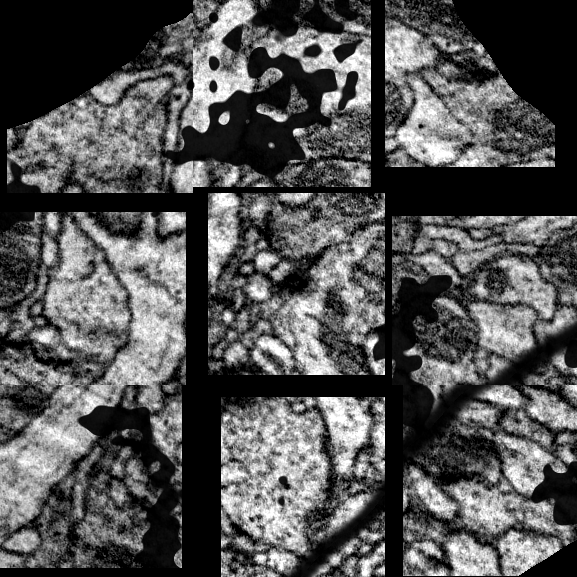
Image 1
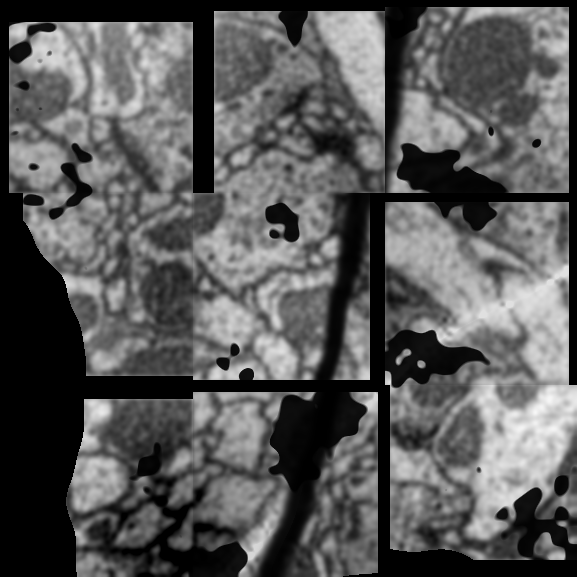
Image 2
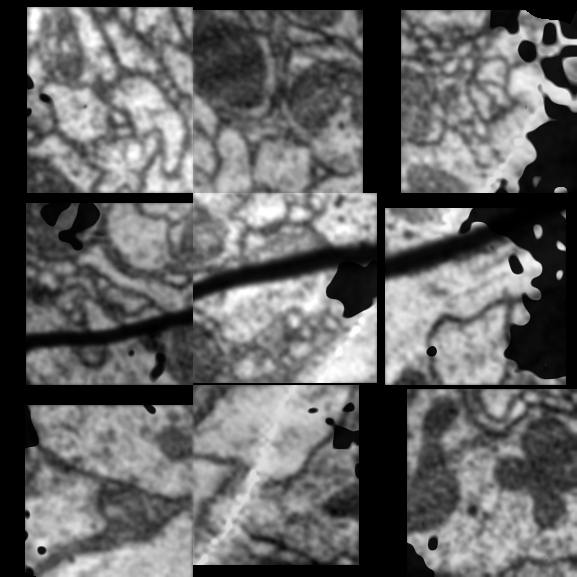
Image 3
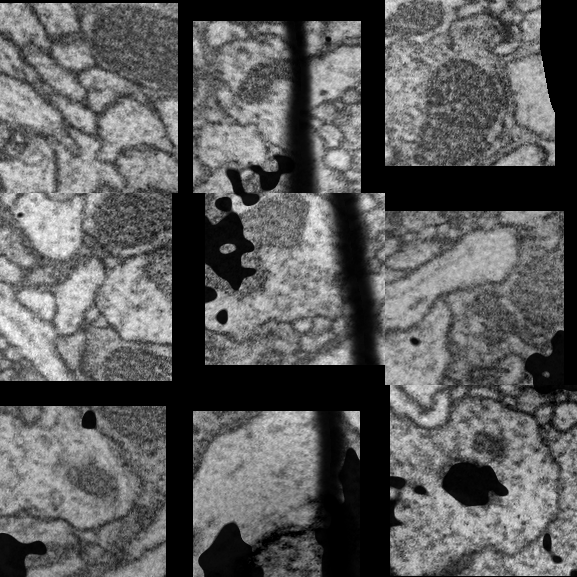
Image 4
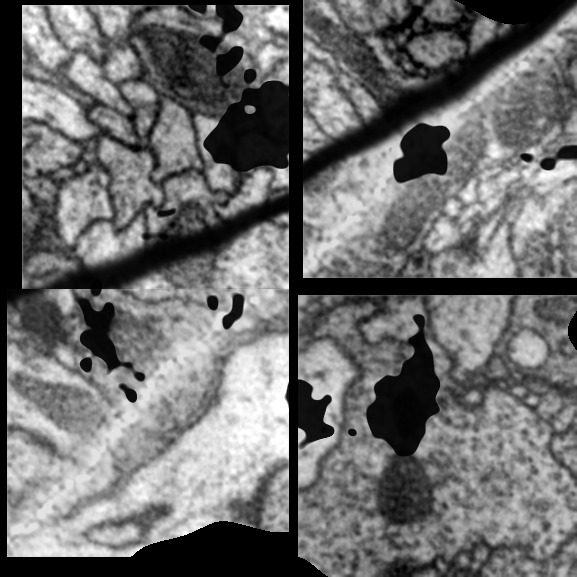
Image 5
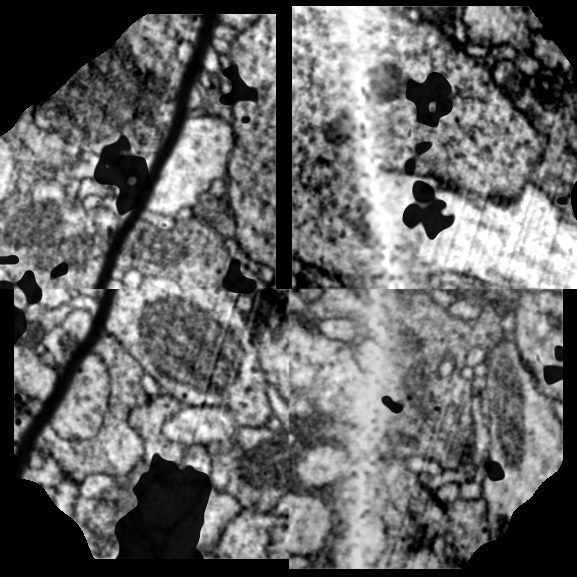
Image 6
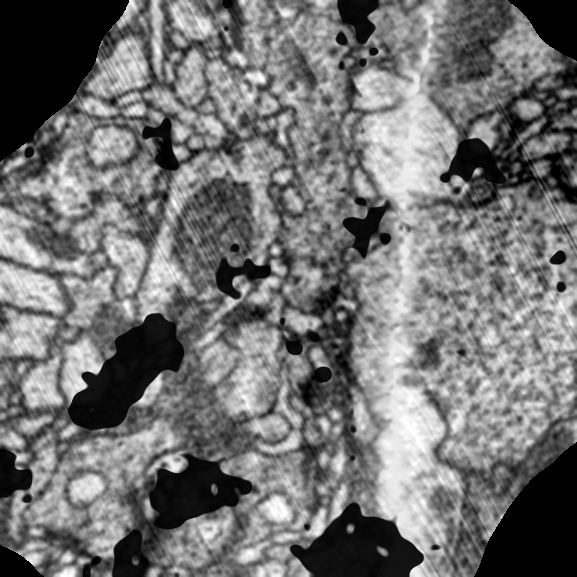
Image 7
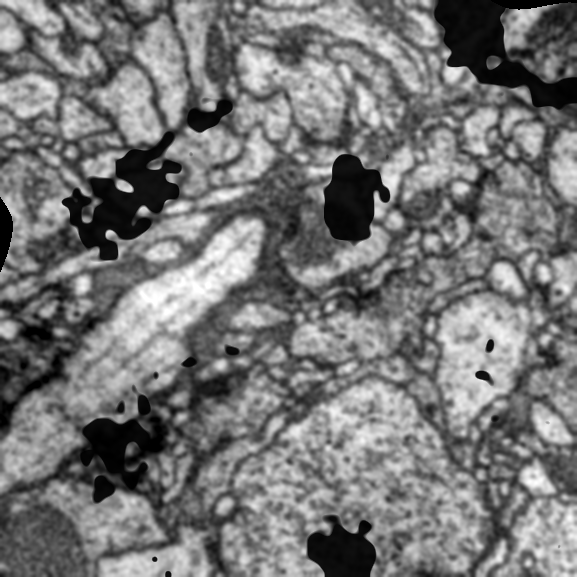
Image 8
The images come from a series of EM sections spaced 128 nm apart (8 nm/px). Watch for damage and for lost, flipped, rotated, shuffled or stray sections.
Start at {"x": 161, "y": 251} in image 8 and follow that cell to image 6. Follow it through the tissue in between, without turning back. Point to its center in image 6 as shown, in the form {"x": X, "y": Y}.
{"x": 321, "y": 465}

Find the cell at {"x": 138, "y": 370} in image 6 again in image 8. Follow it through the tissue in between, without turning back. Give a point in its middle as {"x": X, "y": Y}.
{"x": 320, "y": 100}

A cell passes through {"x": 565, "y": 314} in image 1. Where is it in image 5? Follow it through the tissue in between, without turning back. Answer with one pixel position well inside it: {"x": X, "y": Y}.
{"x": 78, "y": 203}

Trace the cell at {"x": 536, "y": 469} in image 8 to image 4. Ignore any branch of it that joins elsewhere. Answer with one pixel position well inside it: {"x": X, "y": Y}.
{"x": 567, "y": 415}

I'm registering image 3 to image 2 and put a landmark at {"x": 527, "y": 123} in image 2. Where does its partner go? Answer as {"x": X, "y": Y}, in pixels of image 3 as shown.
{"x": 493, "y": 489}

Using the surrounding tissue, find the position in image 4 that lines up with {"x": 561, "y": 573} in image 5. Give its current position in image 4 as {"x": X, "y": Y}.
{"x": 540, "y": 560}

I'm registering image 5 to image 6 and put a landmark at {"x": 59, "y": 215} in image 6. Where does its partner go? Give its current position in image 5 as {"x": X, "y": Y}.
{"x": 518, "y": 123}

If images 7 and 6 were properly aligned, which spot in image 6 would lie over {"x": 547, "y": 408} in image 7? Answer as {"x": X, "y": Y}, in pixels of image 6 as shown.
{"x": 477, "y": 94}

